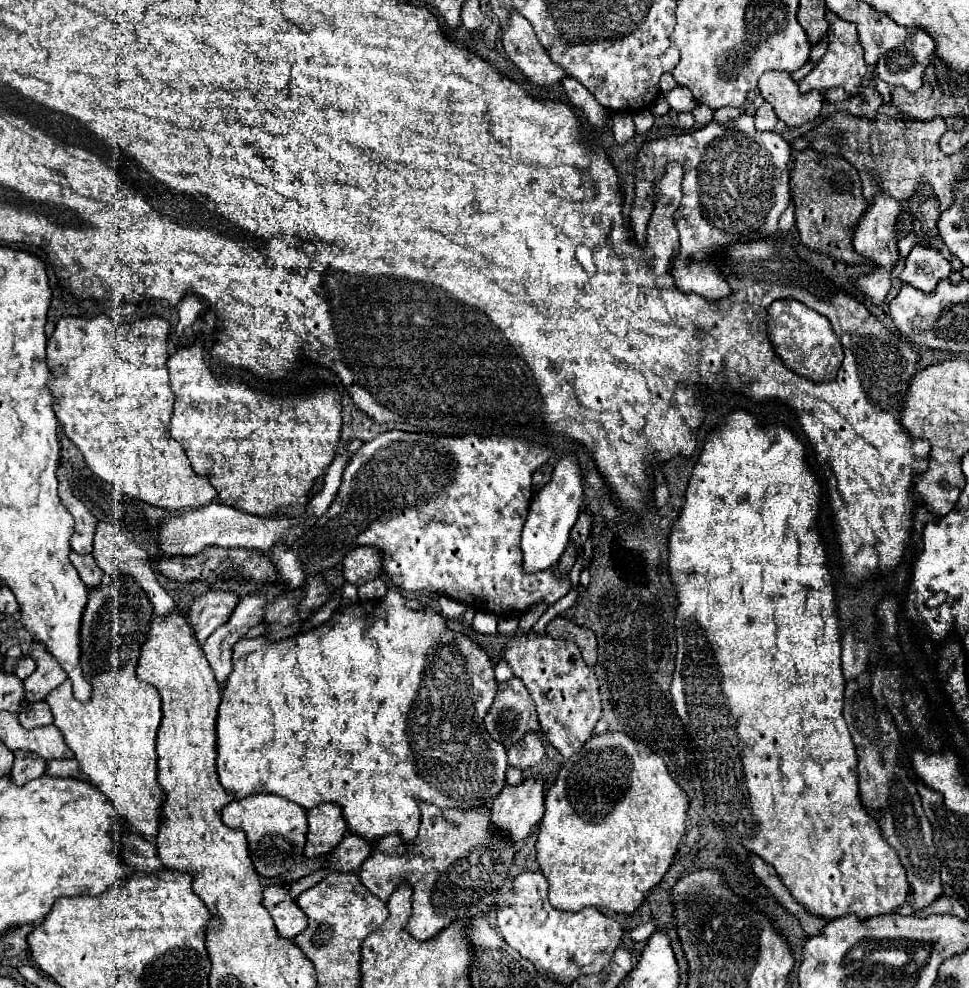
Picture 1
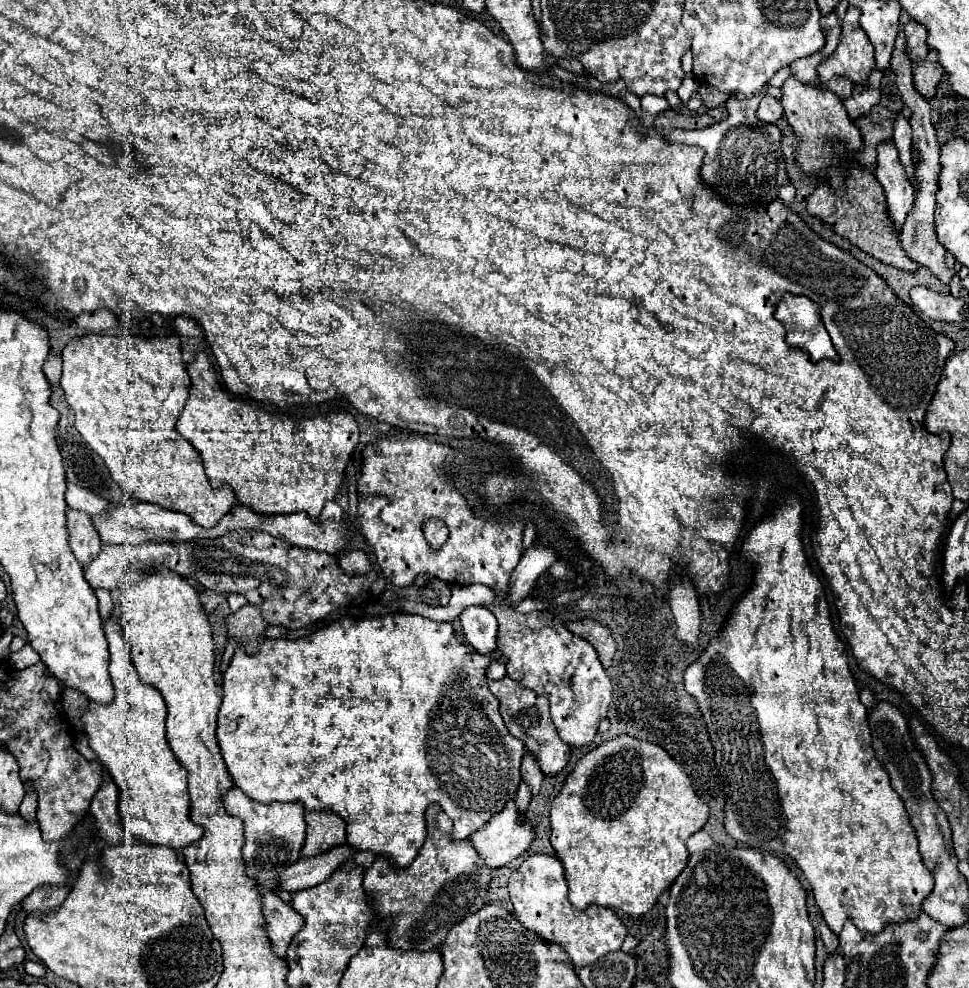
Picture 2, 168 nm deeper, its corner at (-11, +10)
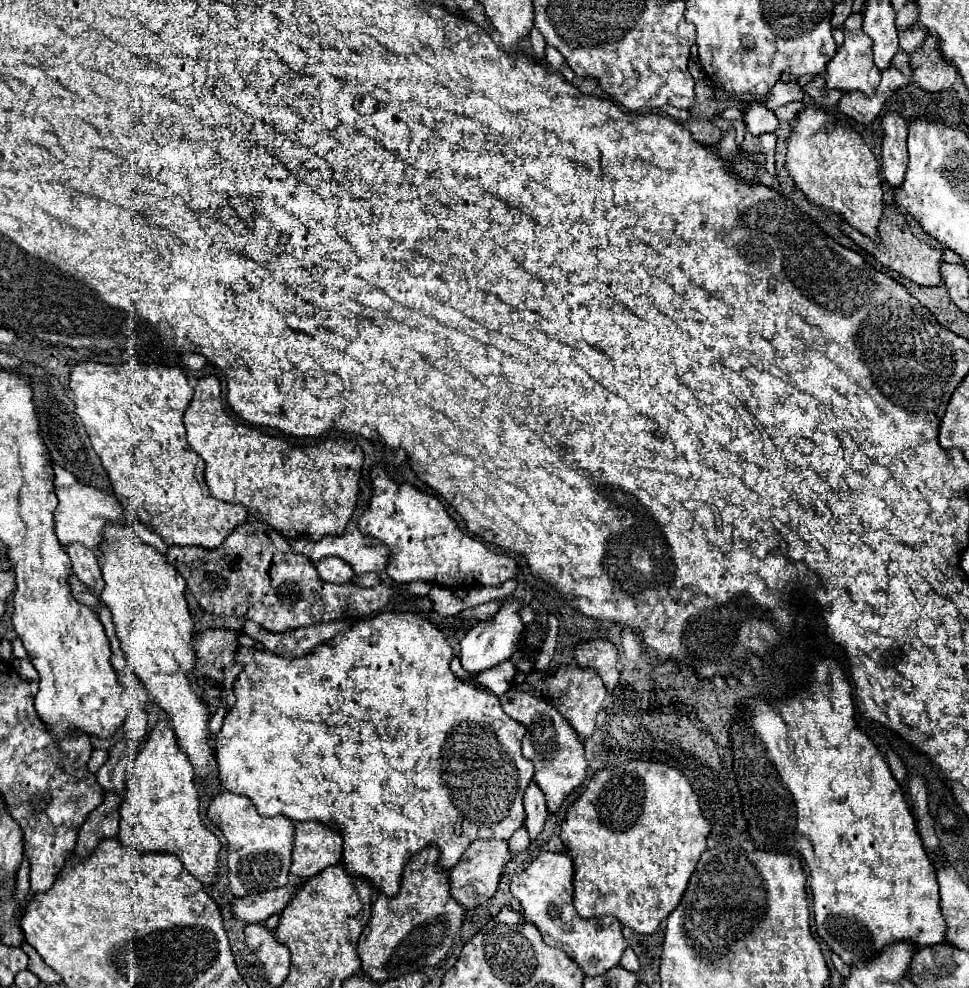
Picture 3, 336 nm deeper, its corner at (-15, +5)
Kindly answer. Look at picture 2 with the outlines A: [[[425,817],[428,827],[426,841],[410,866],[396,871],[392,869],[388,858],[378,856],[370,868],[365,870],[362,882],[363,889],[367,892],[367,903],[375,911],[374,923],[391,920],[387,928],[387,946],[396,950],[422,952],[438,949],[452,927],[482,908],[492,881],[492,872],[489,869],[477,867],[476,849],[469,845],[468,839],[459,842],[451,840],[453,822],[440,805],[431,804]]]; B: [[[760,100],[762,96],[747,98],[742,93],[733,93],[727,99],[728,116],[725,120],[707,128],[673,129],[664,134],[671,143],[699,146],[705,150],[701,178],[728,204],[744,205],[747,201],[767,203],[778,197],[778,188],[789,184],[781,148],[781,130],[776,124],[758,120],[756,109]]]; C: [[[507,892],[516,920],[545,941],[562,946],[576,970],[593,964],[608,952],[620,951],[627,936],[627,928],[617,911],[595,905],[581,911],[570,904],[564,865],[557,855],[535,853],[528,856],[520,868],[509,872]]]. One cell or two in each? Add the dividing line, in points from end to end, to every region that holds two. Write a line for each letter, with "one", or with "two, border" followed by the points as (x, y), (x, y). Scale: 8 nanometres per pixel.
A: one
B: one
C: one

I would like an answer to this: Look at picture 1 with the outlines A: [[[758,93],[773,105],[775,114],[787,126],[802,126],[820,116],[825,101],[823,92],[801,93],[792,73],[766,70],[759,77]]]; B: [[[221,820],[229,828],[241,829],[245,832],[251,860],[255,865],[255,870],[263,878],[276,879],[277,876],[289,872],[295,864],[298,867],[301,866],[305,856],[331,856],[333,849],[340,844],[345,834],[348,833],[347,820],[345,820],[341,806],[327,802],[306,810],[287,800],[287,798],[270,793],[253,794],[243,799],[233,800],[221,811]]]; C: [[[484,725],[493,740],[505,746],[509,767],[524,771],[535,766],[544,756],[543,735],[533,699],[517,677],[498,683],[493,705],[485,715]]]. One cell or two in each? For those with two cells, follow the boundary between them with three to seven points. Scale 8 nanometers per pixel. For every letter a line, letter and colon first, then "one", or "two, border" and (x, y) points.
A: one
B: two, border (308, 810), (306, 812), (308, 825), (303, 848), (305, 855)
C: two, border (542, 738), (536, 732), (530, 731), (507, 749)

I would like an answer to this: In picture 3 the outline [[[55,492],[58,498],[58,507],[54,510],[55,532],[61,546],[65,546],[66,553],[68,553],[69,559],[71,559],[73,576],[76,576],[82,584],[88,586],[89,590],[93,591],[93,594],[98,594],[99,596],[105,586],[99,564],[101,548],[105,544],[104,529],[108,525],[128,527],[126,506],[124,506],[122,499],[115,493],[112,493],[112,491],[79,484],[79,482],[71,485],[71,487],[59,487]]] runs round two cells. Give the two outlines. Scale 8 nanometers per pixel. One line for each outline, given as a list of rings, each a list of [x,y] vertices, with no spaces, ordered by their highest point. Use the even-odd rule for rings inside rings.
[[[76,482],[71,487],[59,487],[55,492],[58,498],[58,507],[54,510],[55,532],[61,546],[82,543],[95,554],[100,555],[101,548],[105,544],[105,527],[108,525],[128,527],[126,506],[122,499],[110,490]]]
[[[72,543],[65,546],[65,549],[72,562],[73,576],[76,576],[82,584],[88,586],[93,594],[101,595],[105,583],[99,564],[99,555],[82,543]]]

